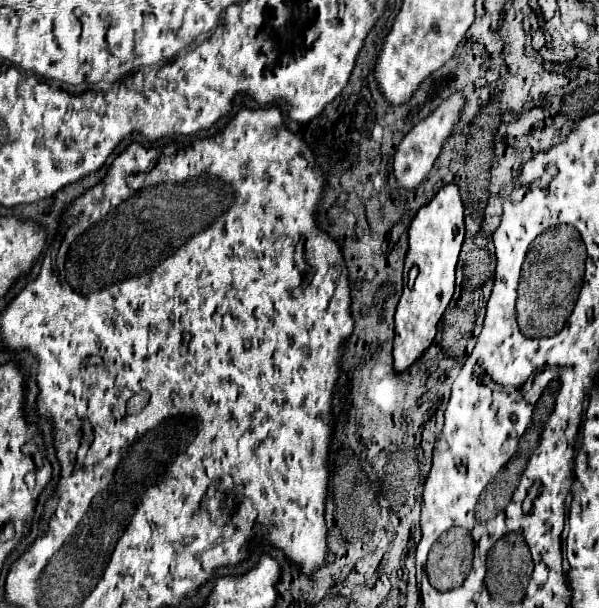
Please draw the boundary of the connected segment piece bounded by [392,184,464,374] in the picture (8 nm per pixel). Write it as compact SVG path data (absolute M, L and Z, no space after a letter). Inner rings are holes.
M456 184L444 186L430 204L420 208L410 226L410 246L406 254L404 278L412 266L418 266L420 274L412 288L404 284L404 294L396 308L396 338L394 338L394 372L402 374L408 366L418 362L430 348L436 336L436 324L440 322L450 294L454 292L454 272L460 246L464 242L464 204Z

